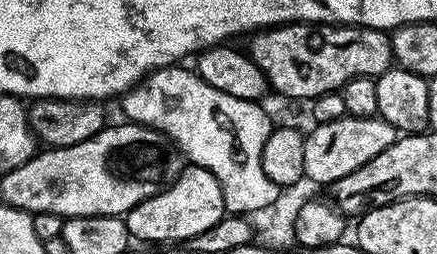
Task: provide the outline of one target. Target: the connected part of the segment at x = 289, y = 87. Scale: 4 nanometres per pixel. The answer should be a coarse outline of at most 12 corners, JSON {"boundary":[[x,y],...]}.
{"boundary":[[281,24],[254,33],[270,91],[310,102],[393,66],[377,28]]}

